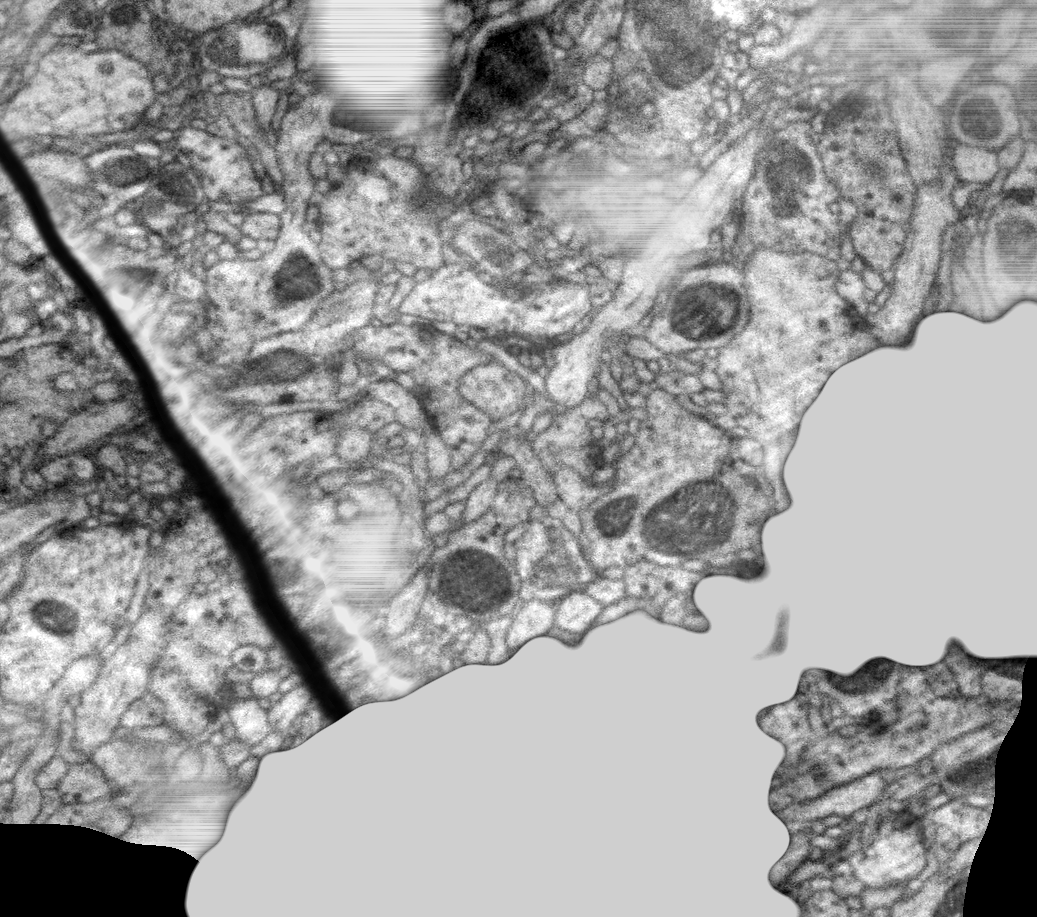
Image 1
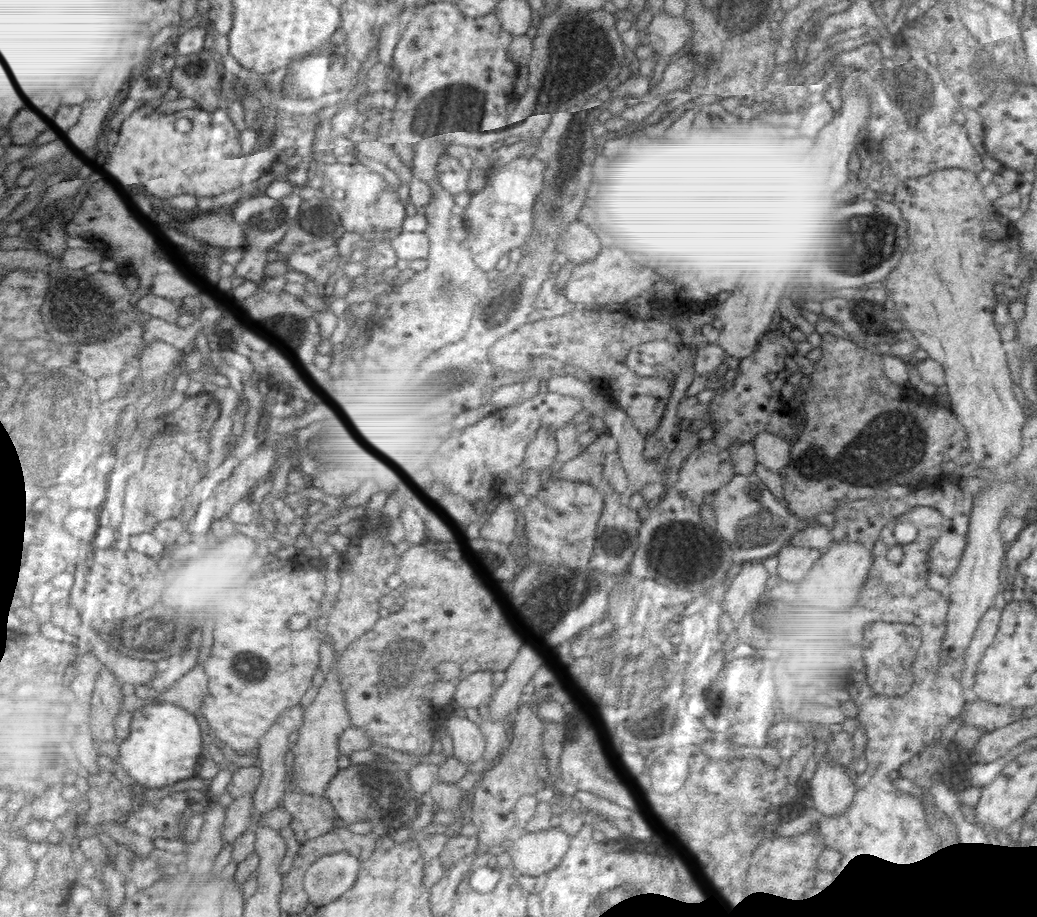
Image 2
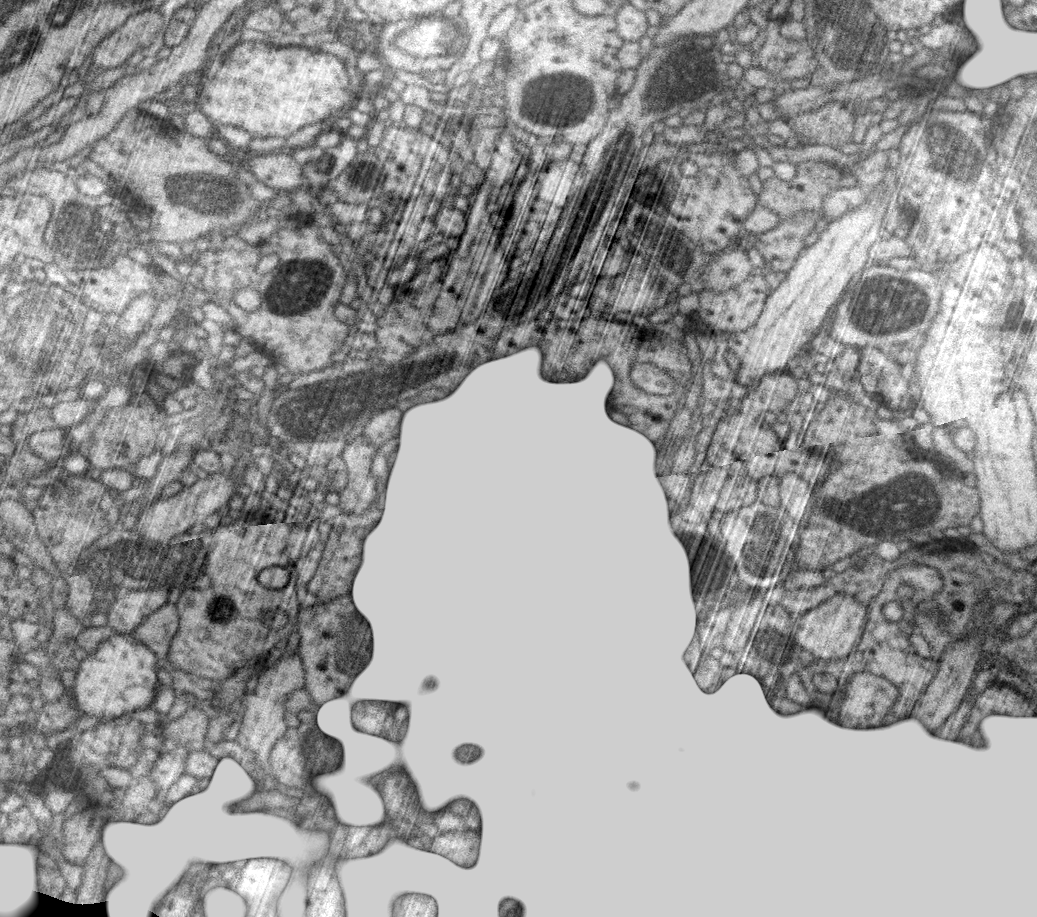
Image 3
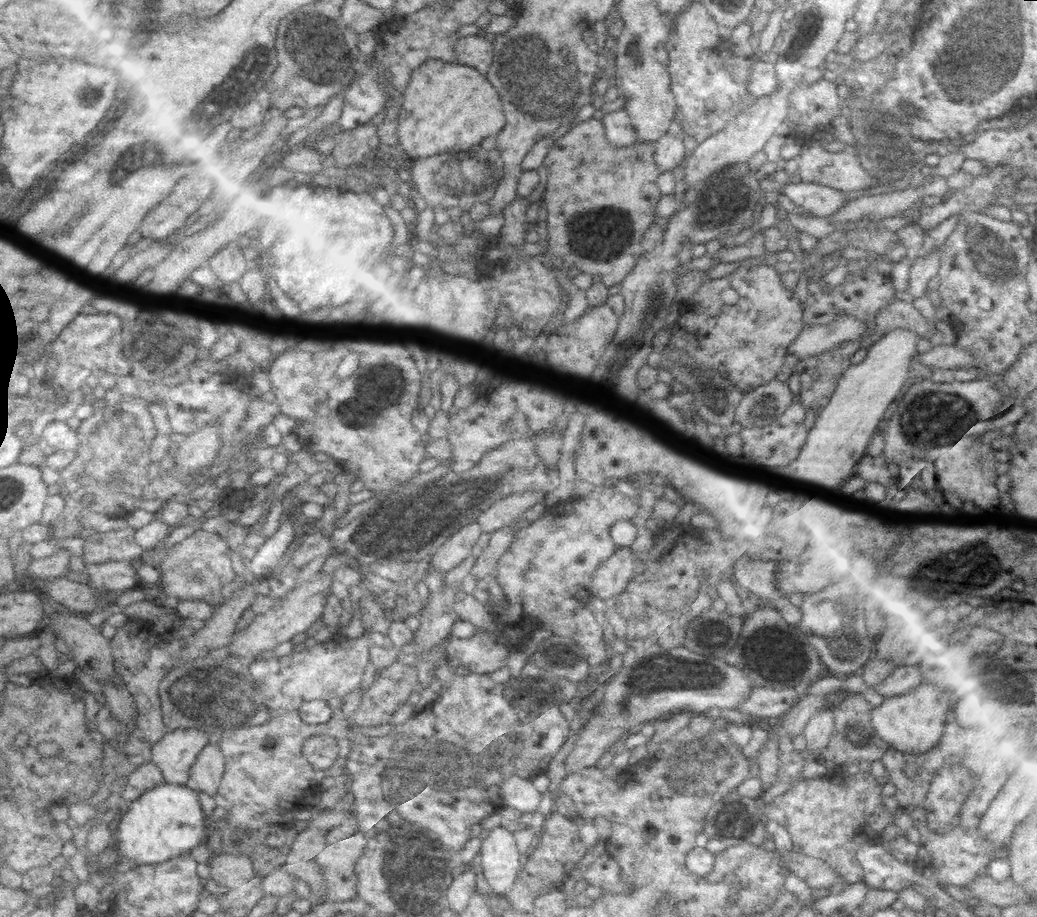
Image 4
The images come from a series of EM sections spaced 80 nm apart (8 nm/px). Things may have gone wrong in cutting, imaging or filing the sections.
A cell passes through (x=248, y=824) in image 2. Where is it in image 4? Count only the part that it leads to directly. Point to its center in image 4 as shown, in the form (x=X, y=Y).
(x=243, y=899)

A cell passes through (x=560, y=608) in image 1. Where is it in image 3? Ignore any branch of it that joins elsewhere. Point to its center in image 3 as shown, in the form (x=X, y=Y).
(x=797, y=603)

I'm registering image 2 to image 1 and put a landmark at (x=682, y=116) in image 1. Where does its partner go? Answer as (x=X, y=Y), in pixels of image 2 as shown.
(x=751, y=66)

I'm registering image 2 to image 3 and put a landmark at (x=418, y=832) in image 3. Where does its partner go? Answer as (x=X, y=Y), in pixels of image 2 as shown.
(x=486, y=845)

